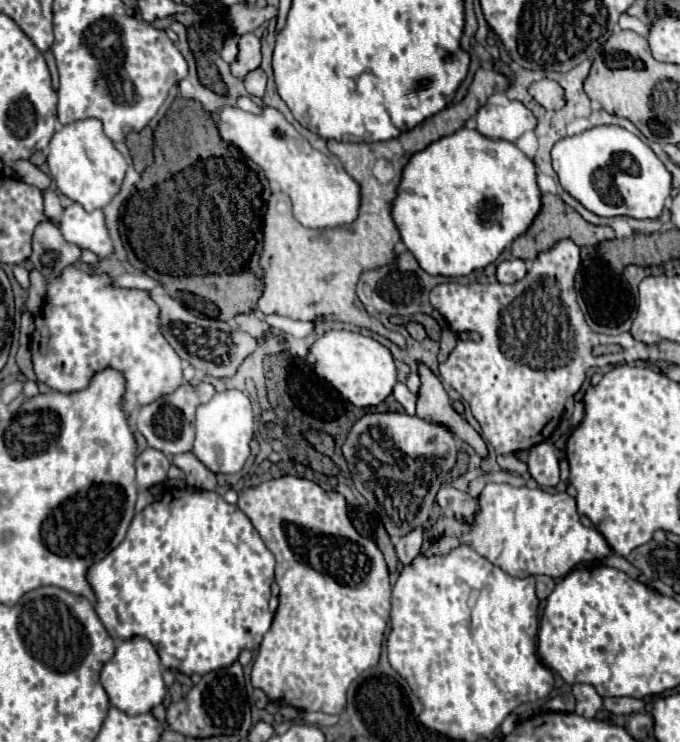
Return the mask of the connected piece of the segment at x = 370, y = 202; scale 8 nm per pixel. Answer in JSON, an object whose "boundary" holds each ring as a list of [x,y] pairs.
{"boundary":[[[328,139],[326,145],[340,159],[348,175],[360,183],[360,215],[356,217],[356,223],[350,223],[348,227],[312,231],[294,219],[288,195],[272,193],[274,197],[268,201],[262,227],[260,255],[264,255],[264,293],[258,299],[258,309],[264,315],[276,313],[298,321],[316,321],[320,315],[334,317],[338,321],[370,329],[398,347],[404,347],[404,337],[386,329],[378,319],[366,315],[360,299],[356,297],[356,283],[362,271],[388,265],[394,259],[394,245],[400,241],[400,235],[390,217],[390,203],[400,169],[396,171],[396,179],[392,183],[380,185],[374,179],[370,165],[364,165],[364,157],[368,157],[364,155],[364,143],[342,143]]]}

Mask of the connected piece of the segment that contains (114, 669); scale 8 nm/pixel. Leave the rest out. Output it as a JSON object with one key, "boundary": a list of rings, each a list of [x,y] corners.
{"boundary":[[[134,637],[118,643],[114,657],[100,671],[100,683],[108,693],[110,703],[128,715],[148,713],[152,707],[160,705],[166,695],[160,657],[152,647],[152,643],[148,643],[148,639],[142,637]]]}

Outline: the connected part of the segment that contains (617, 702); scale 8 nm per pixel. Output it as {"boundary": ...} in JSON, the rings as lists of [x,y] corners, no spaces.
{"boundary":[[[606,697],[604,699],[604,707],[612,713],[640,713],[644,709],[644,703],[640,699],[634,699],[634,697],[620,697],[620,699],[612,699],[612,697]]]}

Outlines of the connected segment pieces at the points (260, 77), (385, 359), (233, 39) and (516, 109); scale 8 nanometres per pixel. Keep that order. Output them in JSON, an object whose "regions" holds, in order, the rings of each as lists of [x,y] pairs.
{"regions":[[[[258,67],[256,71],[250,71],[244,79],[246,79],[244,85],[246,85],[250,95],[258,95],[260,97],[264,93],[264,89],[266,89],[266,73],[262,71],[262,67]]],[[[332,329],[316,337],[306,355],[306,365],[356,407],[370,407],[382,403],[396,385],[396,367],[392,353],[372,337],[352,331]]],[[[230,35],[230,37],[224,39],[220,55],[222,55],[222,59],[226,63],[234,63],[236,61],[236,55],[238,55],[238,35]]],[[[510,101],[506,107],[480,107],[476,113],[476,123],[476,129],[488,139],[516,141],[524,131],[536,127],[536,117],[520,101]]]]}

